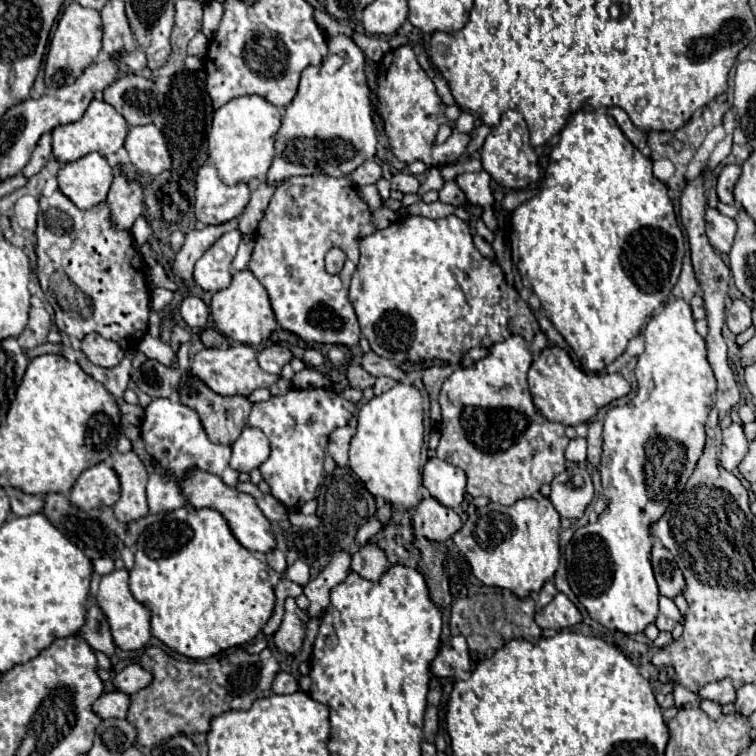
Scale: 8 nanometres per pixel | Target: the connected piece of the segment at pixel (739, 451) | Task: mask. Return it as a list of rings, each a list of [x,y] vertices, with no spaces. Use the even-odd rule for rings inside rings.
[[[730,424],[724,430],[724,444],[722,444],[722,452],[720,452],[720,464],[726,470],[734,470],[738,468],[738,464],[744,460],[744,456],[748,454],[748,440],[744,436],[742,424]]]

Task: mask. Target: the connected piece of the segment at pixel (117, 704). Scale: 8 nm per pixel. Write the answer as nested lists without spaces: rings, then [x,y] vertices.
[[[120,690],[104,692],[92,706],[92,710],[100,718],[126,718],[128,708],[130,708],[130,696]]]

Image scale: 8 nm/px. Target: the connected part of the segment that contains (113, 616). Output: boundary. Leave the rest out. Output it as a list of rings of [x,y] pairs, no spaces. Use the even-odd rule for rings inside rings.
[[[114,570],[106,576],[102,576],[100,586],[98,586],[98,594],[96,594],[96,602],[98,606],[104,610],[114,642],[118,648],[122,650],[144,650],[152,638],[150,634],[150,610],[140,604],[132,592],[128,590],[128,570]]]

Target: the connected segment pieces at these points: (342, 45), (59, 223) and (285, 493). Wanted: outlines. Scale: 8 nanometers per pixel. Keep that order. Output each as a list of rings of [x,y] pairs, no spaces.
[[[338,34],[328,40],[328,56],[320,66],[308,66],[302,72],[300,88],[296,98],[284,110],[282,126],[276,134],[276,156],[268,170],[266,180],[278,182],[292,176],[310,176],[310,174],[326,174],[332,178],[342,178],[352,174],[360,164],[372,160],[376,156],[376,128],[372,122],[370,108],[370,88],[366,86],[364,74],[364,52],[356,46],[356,42],[344,34]]]
[[[56,190],[48,198],[42,196],[36,236],[38,280],[46,294],[46,300],[50,304],[54,300],[48,288],[48,280],[56,270],[60,270],[94,302],[94,314],[90,320],[74,320],[74,316],[64,312],[60,314],[60,308],[54,308],[58,328],[78,340],[82,340],[90,332],[96,332],[106,340],[118,342],[122,350],[134,348],[146,334],[148,326],[150,288],[146,282],[146,266],[132,244],[132,234],[128,230],[122,232],[114,228],[106,202],[100,202],[90,210],[78,210],[60,190]]]
[[[292,388],[282,396],[272,396],[268,402],[256,402],[252,406],[248,426],[260,428],[268,436],[272,448],[270,458],[260,466],[262,478],[270,486],[272,496],[288,510],[298,510],[304,502],[316,496],[316,490],[324,478],[322,464],[328,434],[338,426],[346,426],[354,410],[356,406],[340,398],[332,388]]]

